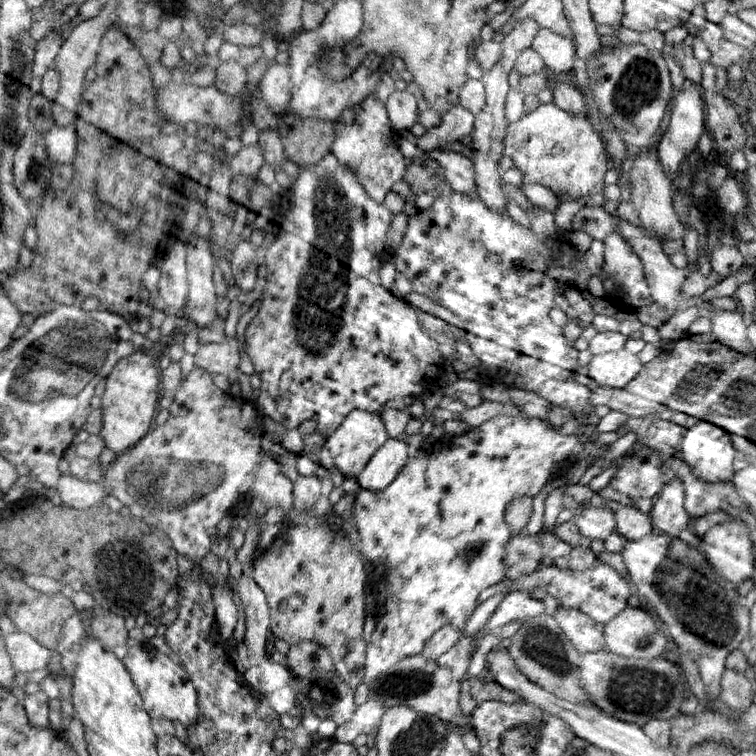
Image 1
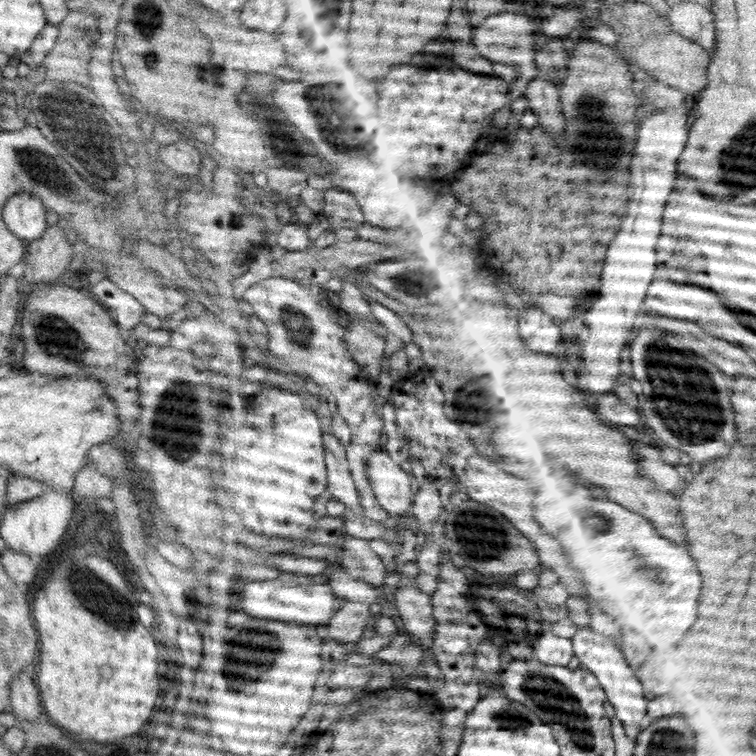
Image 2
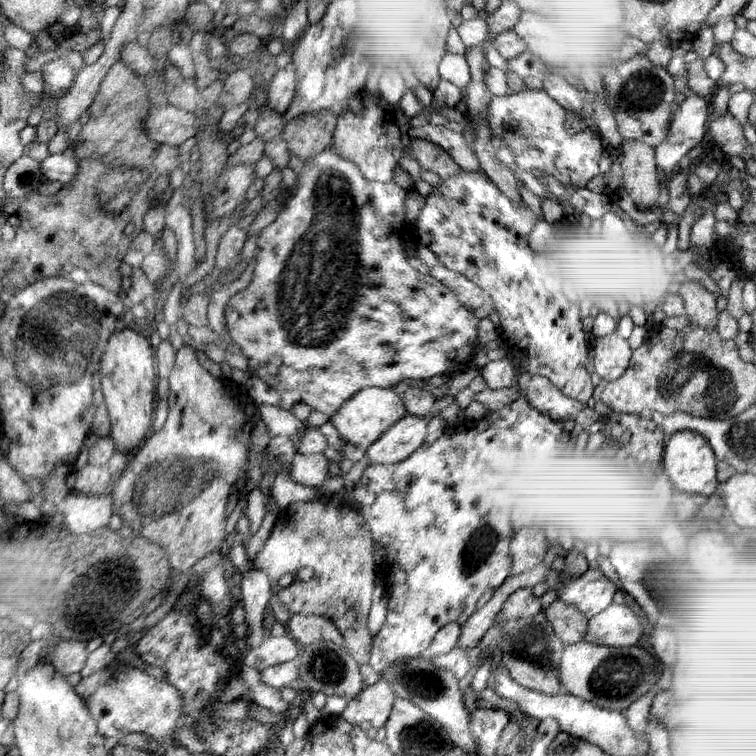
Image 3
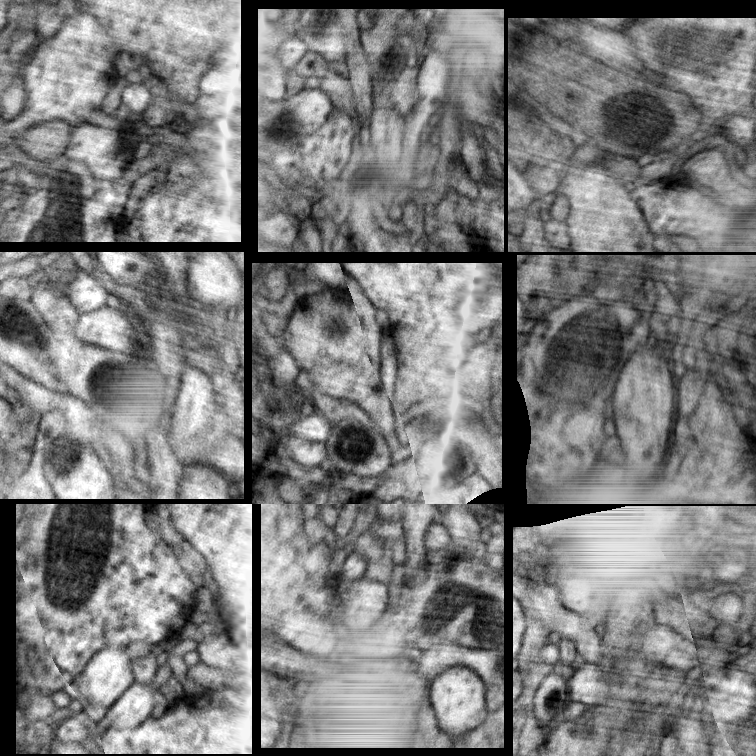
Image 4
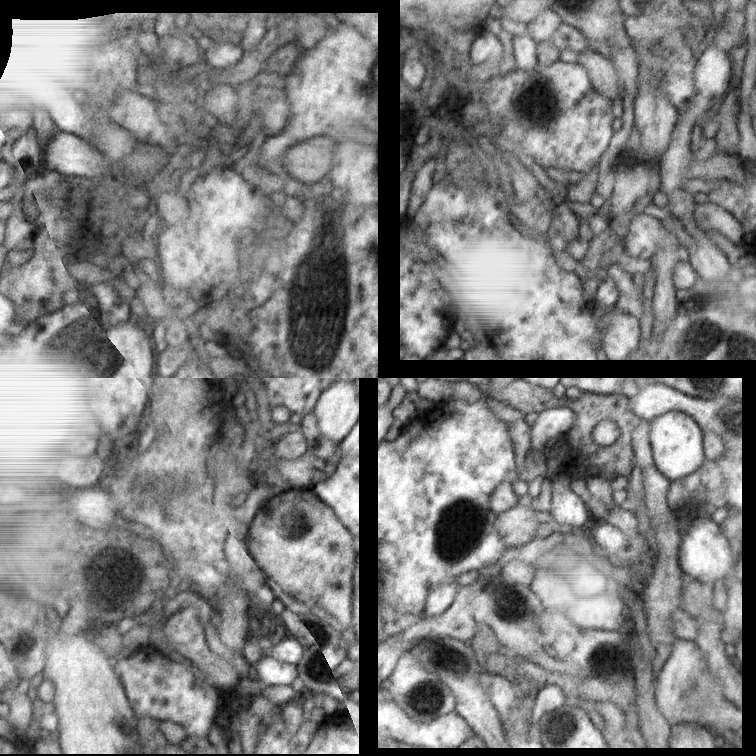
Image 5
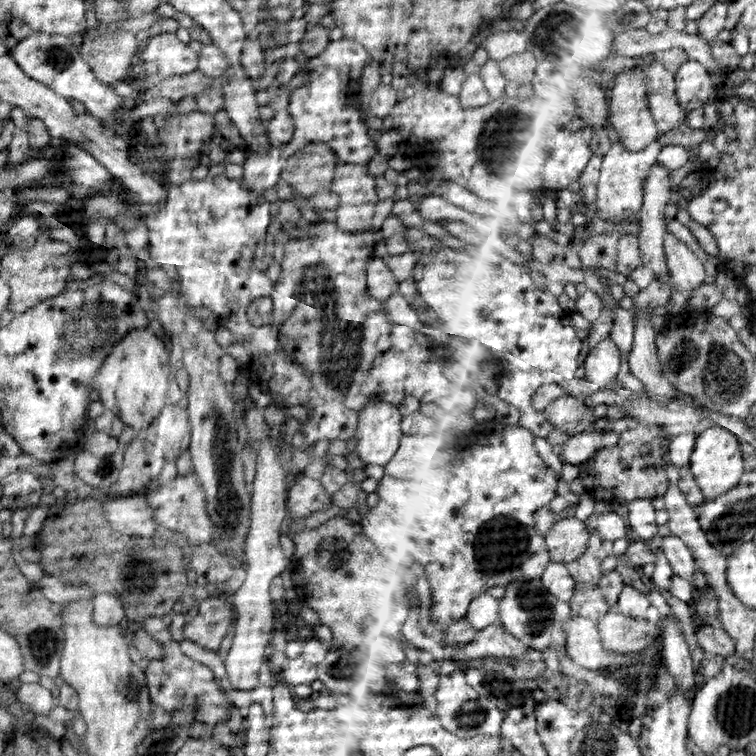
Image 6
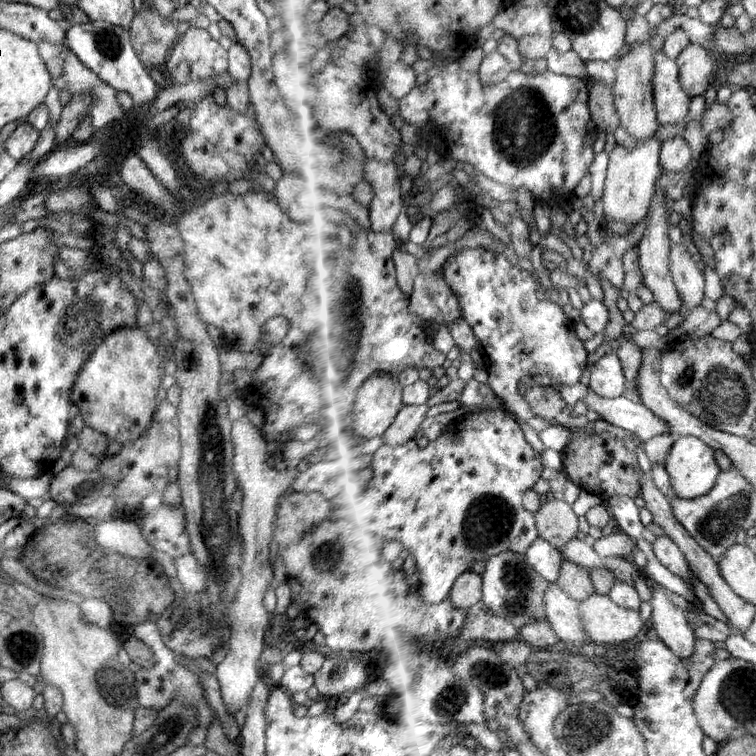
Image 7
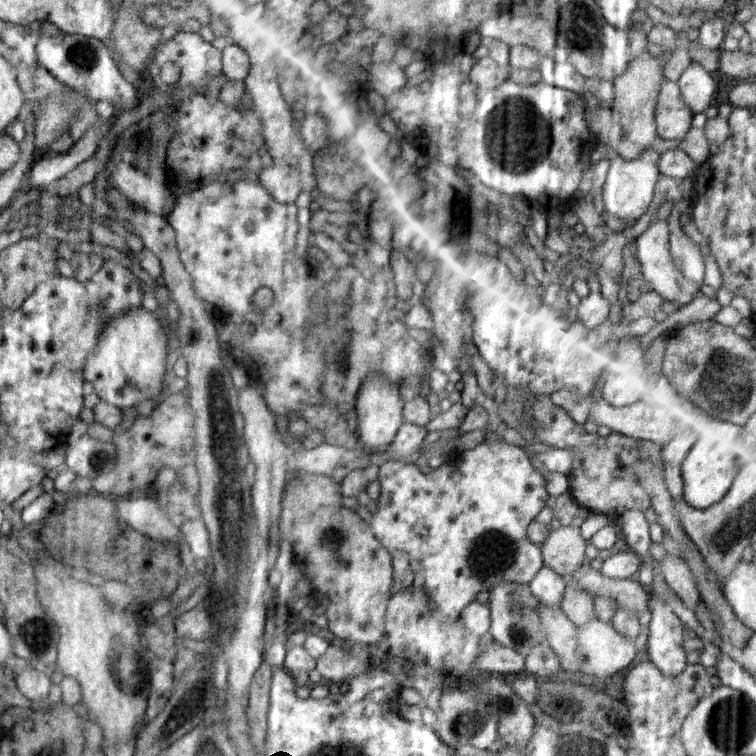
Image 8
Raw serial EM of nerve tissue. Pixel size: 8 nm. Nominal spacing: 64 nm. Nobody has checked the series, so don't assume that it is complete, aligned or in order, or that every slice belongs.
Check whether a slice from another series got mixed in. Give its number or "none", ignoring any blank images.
2

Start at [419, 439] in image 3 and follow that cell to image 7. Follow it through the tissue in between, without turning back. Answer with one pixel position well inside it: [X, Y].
[406, 425]

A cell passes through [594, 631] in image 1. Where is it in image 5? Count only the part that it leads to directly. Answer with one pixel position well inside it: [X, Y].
[555, 591]

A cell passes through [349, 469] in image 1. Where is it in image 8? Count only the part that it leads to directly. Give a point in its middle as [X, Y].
[379, 410]

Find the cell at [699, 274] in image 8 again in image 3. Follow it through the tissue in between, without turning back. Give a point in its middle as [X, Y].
[700, 306]

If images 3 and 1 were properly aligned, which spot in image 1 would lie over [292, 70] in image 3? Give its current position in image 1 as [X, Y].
[288, 71]

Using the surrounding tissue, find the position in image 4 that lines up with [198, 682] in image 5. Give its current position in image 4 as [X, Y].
[717, 205]

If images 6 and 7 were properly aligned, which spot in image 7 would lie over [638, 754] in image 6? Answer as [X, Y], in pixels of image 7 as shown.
[638, 736]

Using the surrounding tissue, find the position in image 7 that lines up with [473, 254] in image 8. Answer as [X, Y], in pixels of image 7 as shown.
[481, 250]

